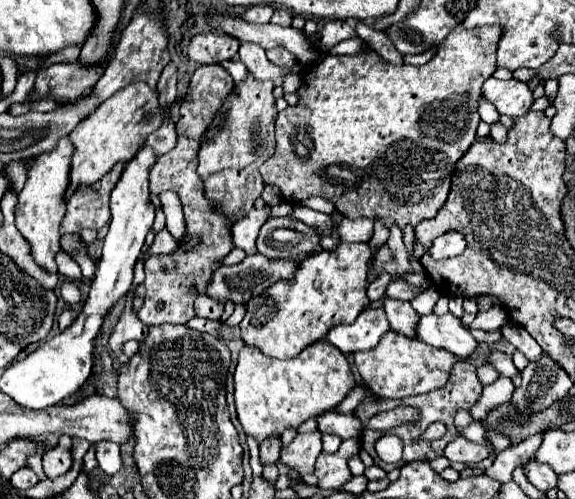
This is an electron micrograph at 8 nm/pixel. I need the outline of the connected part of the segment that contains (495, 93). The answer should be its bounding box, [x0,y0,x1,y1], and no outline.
[482,78,534,118]

